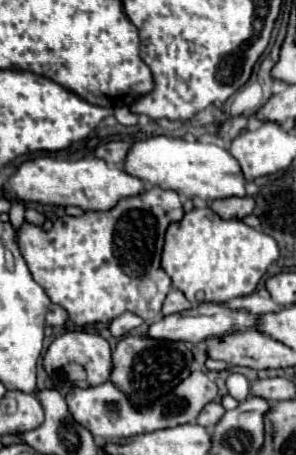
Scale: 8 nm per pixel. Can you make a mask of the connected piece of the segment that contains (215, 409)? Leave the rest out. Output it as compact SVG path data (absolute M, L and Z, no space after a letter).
M208 403L208 405L202 409L202 413L198 415L196 423L202 425L204 429L212 431L212 429L216 427L216 423L220 421L220 417L224 415L224 411L226 411L226 409L224 409L220 403Z

